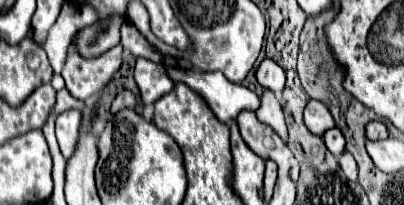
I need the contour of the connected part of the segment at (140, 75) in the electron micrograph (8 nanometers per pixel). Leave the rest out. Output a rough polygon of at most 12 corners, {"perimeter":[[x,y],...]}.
{"perimeter":[[137,59],[135,83],[145,105],[173,89],[161,63]]}

